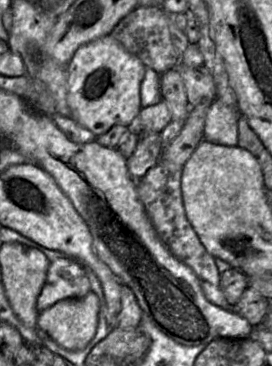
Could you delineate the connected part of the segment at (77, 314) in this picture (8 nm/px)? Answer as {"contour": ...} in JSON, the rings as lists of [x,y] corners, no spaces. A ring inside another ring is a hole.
{"contour":[[[92,290],[82,298],[61,300],[39,313],[37,327],[58,345],[81,350],[95,336],[100,302]]]}

